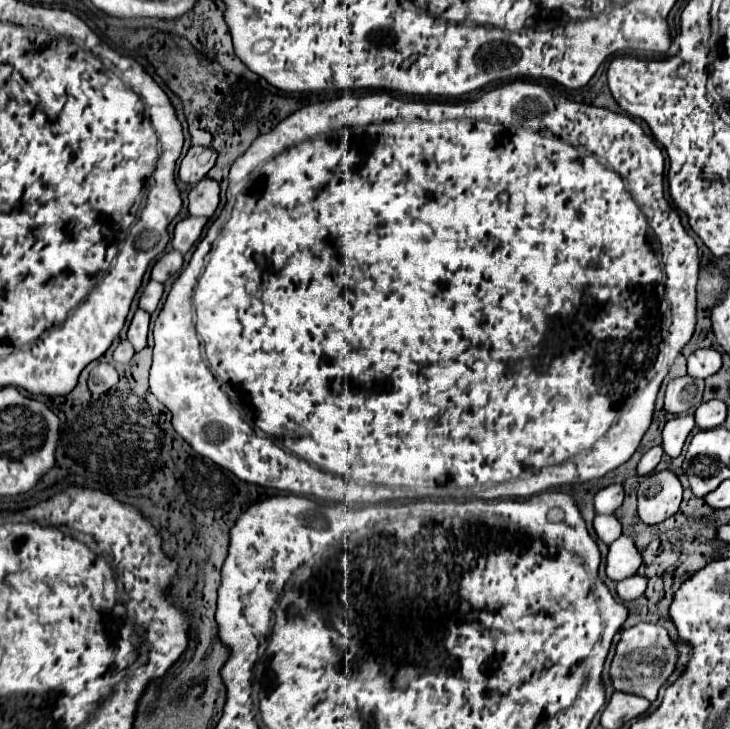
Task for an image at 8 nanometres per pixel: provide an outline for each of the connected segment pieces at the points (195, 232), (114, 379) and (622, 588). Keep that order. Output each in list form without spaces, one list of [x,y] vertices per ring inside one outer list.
[[[186,217],[180,223],[176,223],[174,239],[172,239],[174,249],[180,253],[186,253],[198,241],[206,221],[208,221],[208,217]]]
[[[98,363],[88,377],[88,389],[92,393],[106,393],[118,383],[118,371],[108,363]]]
[[[632,575],[632,577],[628,577],[616,585],[616,593],[624,601],[638,599],[646,591],[646,583],[648,583],[648,579],[644,575]]]

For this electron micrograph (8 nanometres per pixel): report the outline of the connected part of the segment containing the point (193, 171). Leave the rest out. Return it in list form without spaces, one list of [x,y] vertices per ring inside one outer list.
[[[200,145],[190,147],[180,163],[178,175],[184,183],[194,185],[196,181],[206,177],[206,173],[214,167],[214,161],[216,161],[216,151],[212,147],[200,147]]]

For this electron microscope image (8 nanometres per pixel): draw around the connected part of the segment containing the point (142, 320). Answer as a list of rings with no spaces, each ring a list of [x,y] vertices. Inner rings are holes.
[[[142,309],[136,311],[130,329],[128,329],[128,341],[134,345],[136,351],[146,347],[146,337],[148,337],[148,325],[150,325],[150,315]]]

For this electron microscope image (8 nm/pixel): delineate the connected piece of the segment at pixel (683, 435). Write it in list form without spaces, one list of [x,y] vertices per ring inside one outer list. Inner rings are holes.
[[[676,415],[672,417],[664,427],[664,451],[670,457],[678,457],[682,453],[682,447],[690,435],[690,431],[696,427],[694,415]]]

